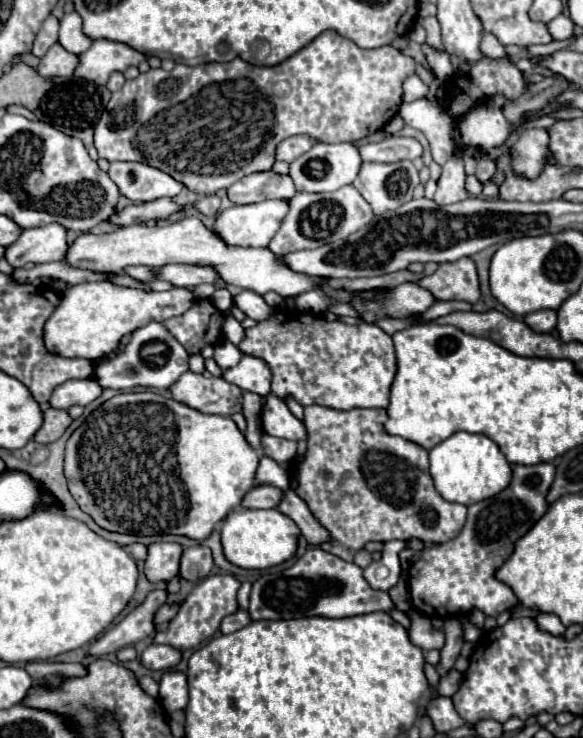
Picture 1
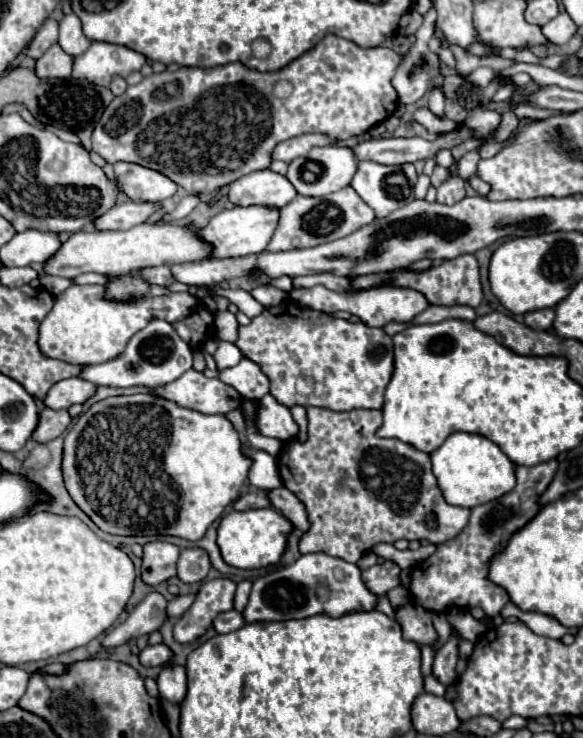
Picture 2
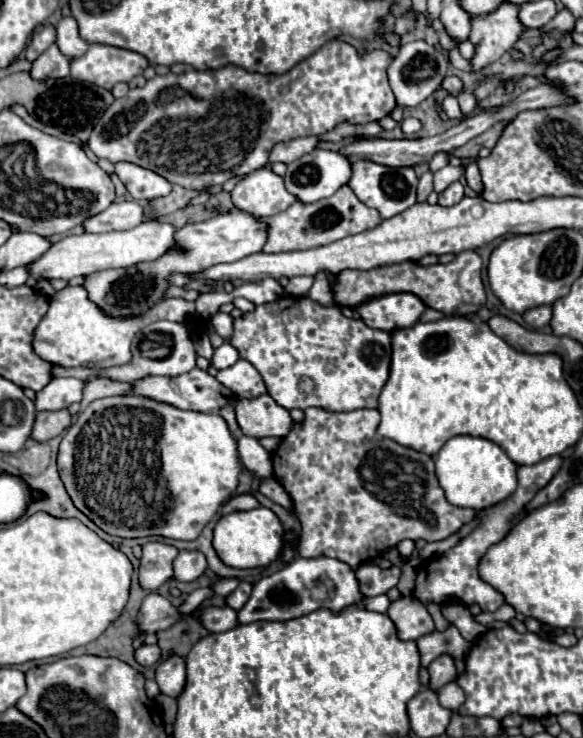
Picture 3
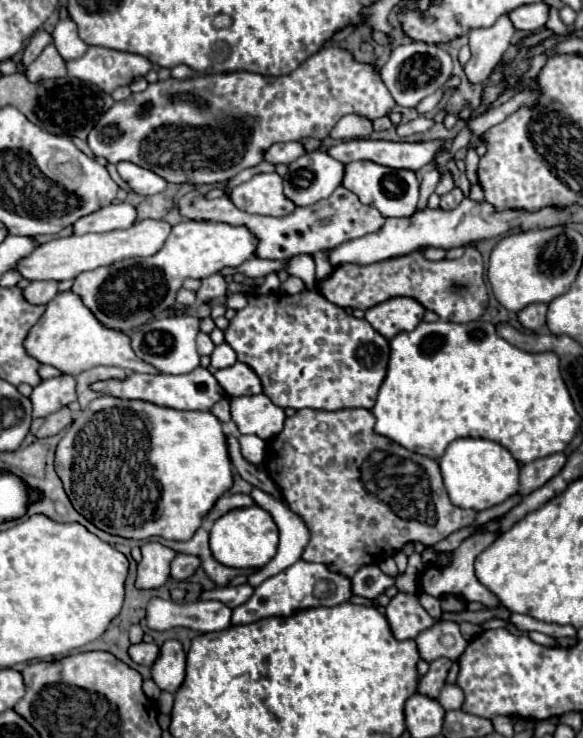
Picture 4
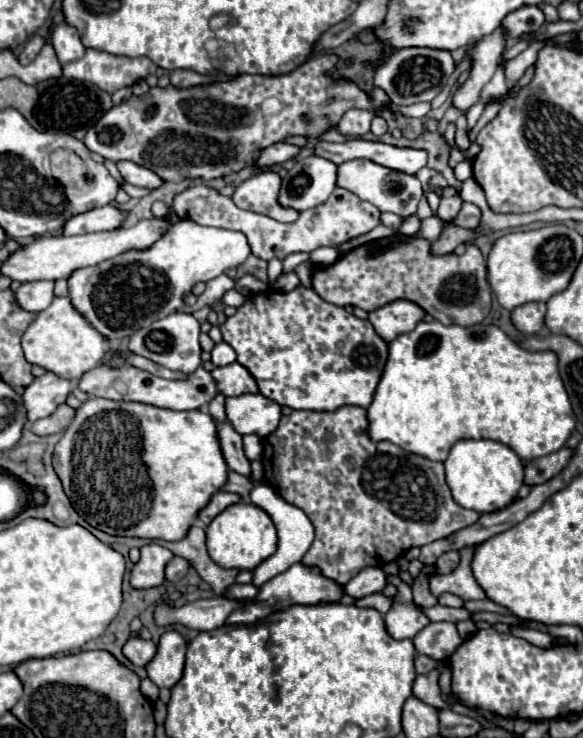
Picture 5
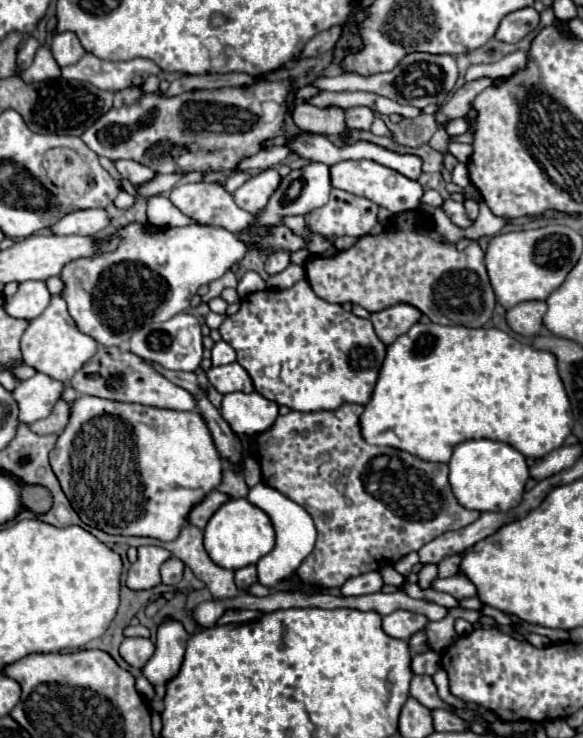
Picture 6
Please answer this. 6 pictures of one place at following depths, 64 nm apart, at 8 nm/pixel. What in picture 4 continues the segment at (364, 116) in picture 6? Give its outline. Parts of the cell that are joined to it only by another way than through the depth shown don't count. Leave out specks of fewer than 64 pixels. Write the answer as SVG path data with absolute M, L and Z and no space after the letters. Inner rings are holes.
M350 114L350 116L344 116L330 132L330 138L334 140L352 140L352 138L366 138L374 132L372 128L372 122L362 118L362 116L356 116L356 114Z

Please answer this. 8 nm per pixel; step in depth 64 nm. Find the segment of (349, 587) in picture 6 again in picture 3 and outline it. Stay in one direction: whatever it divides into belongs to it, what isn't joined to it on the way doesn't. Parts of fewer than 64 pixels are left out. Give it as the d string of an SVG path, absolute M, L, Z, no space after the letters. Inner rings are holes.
M364 564L356 570L356 576L358 576L358 582L360 582L362 594L378 596L378 594L386 594L390 588L394 588L398 584L400 568L390 566L390 568L382 570L380 566Z

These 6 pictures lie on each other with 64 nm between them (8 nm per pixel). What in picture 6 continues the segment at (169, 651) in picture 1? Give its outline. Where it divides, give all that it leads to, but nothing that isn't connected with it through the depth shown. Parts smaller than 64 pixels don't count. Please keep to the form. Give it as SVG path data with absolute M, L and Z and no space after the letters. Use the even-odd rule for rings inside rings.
M124 638L120 646L120 656L134 668L142 668L152 654L154 644L148 638Z

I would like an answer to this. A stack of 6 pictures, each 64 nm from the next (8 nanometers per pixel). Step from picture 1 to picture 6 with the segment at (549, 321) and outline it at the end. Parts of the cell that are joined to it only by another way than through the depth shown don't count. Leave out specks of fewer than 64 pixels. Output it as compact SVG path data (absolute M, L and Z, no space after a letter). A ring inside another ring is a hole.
M520 302L508 310L508 326L522 336L536 336L542 328L546 302Z

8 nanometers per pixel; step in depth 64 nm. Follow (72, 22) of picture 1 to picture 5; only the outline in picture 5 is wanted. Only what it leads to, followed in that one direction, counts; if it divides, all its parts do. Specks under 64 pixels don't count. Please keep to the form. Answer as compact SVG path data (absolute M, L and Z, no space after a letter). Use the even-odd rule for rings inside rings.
M62 22L54 28L54 32L50 36L50 42L56 50L56 56L58 56L60 64L68 64L72 60L78 60L86 52L84 44L80 42L80 36L78 36L76 28L66 24L66 22Z

